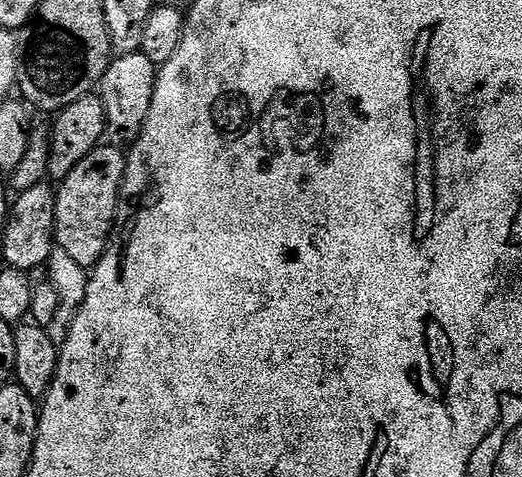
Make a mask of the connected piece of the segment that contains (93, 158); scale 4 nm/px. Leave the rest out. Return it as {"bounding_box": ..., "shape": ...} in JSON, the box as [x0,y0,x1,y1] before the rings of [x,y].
{"bounding_box":[56,144,126,267],"shape":[[[102,144],[56,187],[56,235],[60,250],[67,252],[75,264],[96,267],[104,256],[117,221],[121,184],[125,181],[126,155],[112,144]]]}

